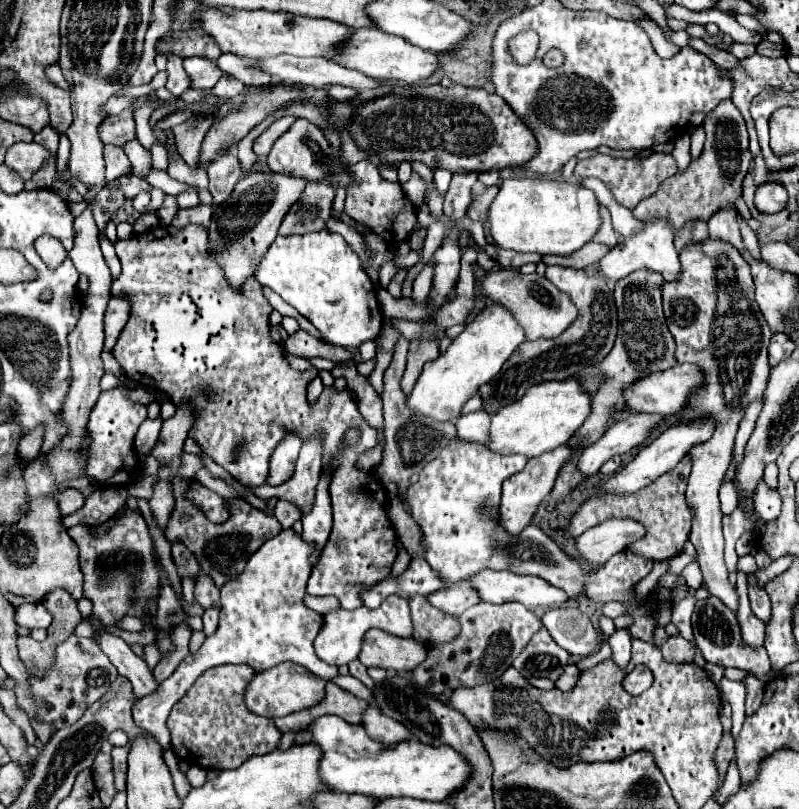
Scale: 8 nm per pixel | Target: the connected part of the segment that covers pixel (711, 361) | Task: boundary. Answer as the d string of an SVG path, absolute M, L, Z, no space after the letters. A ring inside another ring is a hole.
M708 238L702 244L688 244L680 252L682 272L674 282L664 282L662 300L668 330L676 340L676 362L694 362L704 374L704 384L688 398L688 404L676 414L674 424L692 422L696 418L712 418L716 430L710 440L698 444L688 452L692 458L692 472L686 488L686 502L692 512L690 542L698 552L698 564L704 574L708 590L718 596L728 608L736 612L736 590L728 582L728 570L724 564L724 536L722 536L722 510L718 500L718 488L732 460L732 446L738 426L746 414L750 402L760 400L768 384L768 342L770 326L762 312L752 302L754 282L750 266L738 254L738 250L726 242ZM726 302L726 318L718 318L716 308Z

